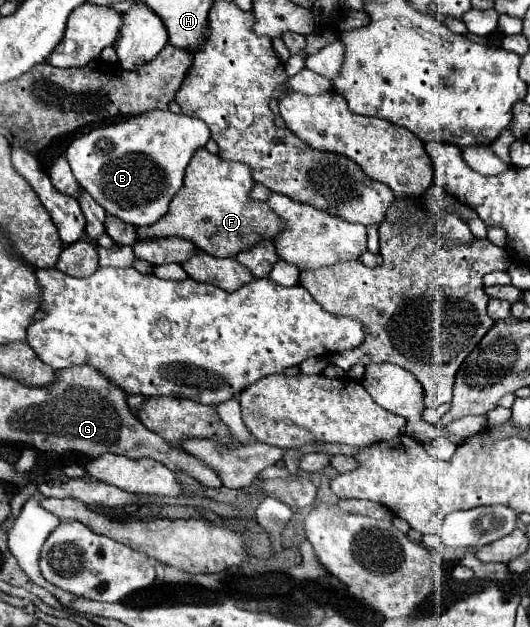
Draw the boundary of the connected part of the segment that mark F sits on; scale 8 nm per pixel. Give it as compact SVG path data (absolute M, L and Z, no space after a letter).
M201 148L191 158L191 164L185 170L183 188L171 200L167 216L163 216L153 226L139 228L137 234L139 236L159 236L159 238L163 238L163 236L167 236L167 238L171 238L171 236L187 238L195 246L199 246L201 250L205 250L207 254L217 256L217 258L237 256L239 252L253 248L255 244L261 244L265 240L275 242L277 232L283 232L283 220L279 220L279 216L275 216L275 212L271 212L267 202L259 202L259 200L249 198L249 192L253 190L253 186L255 186L255 180L253 180L253 174L251 174L251 166L241 164L241 162L227 162L221 156L209 154L205 148Z

